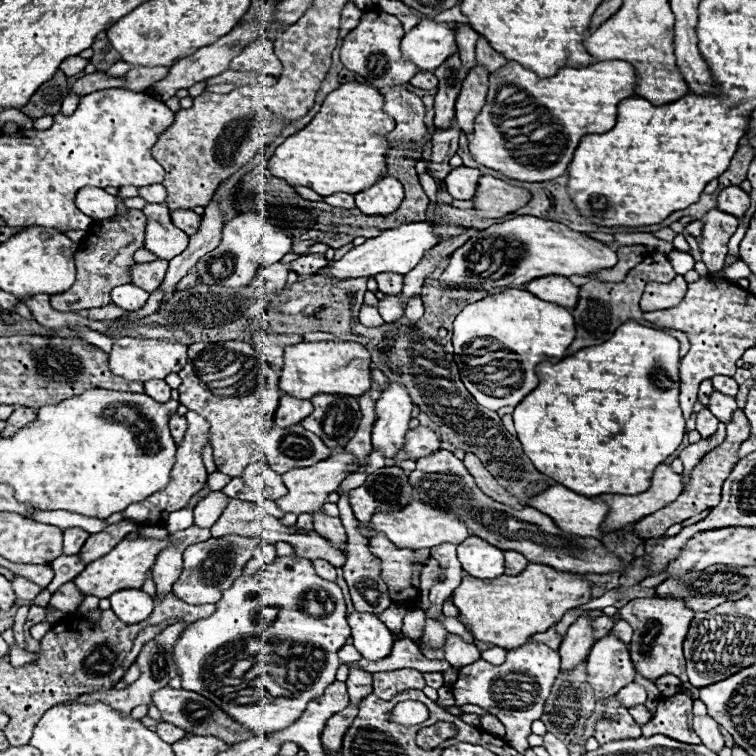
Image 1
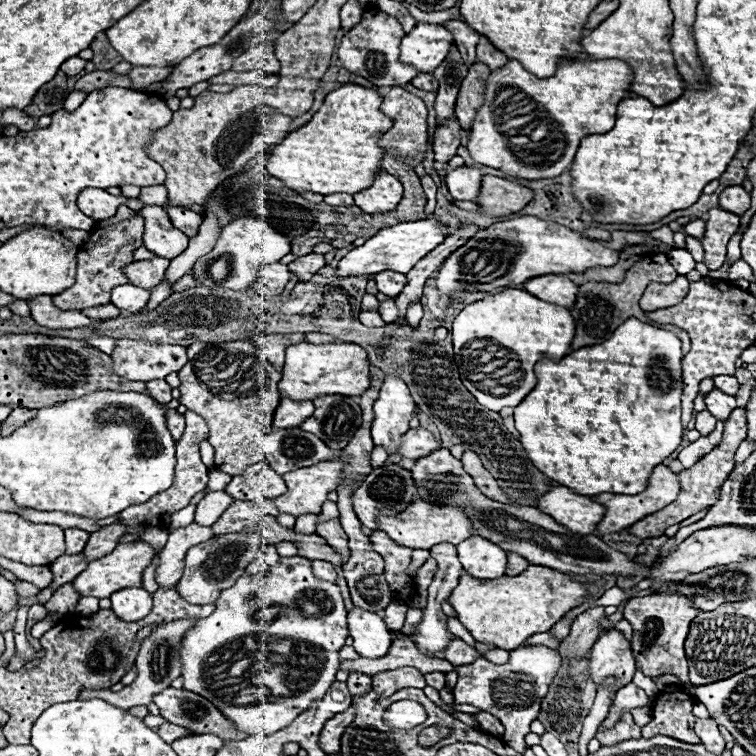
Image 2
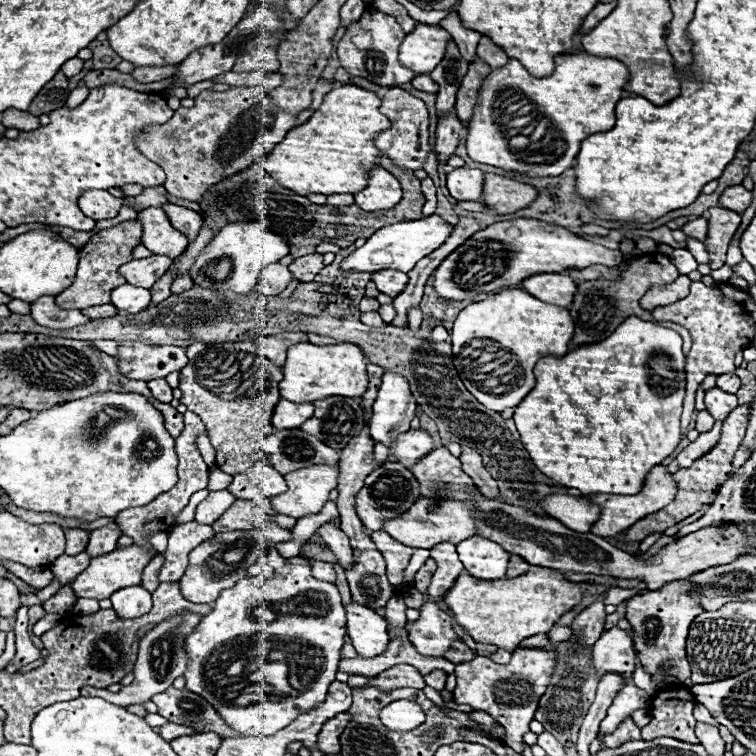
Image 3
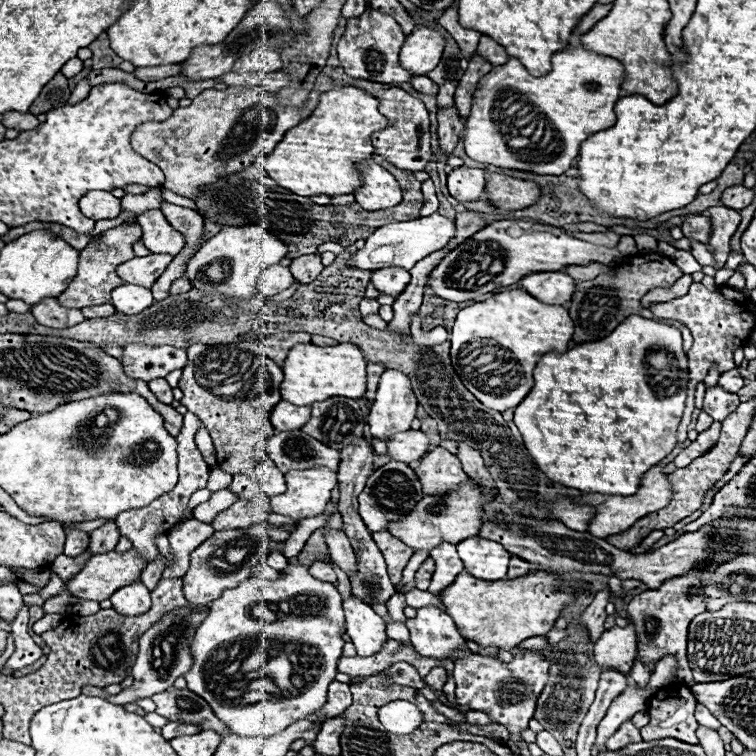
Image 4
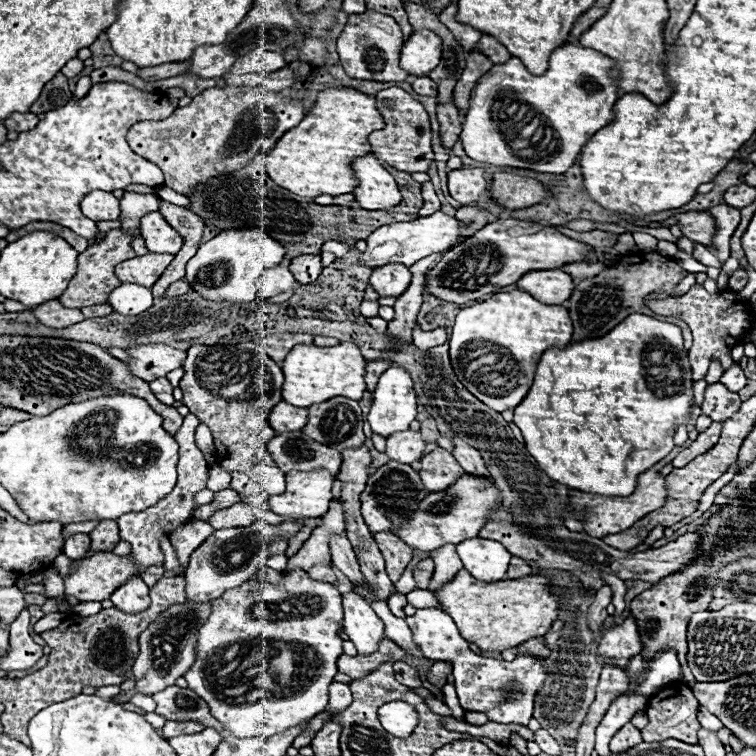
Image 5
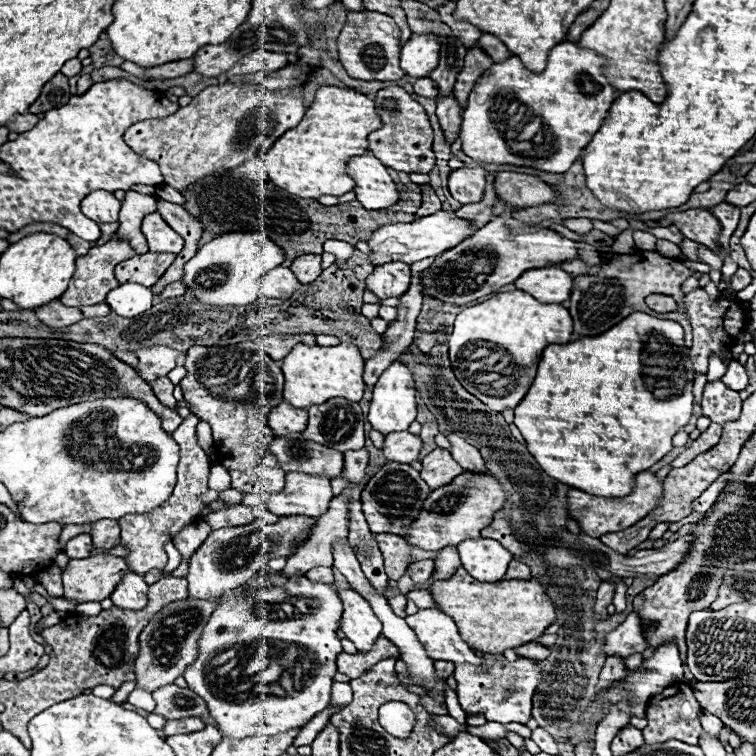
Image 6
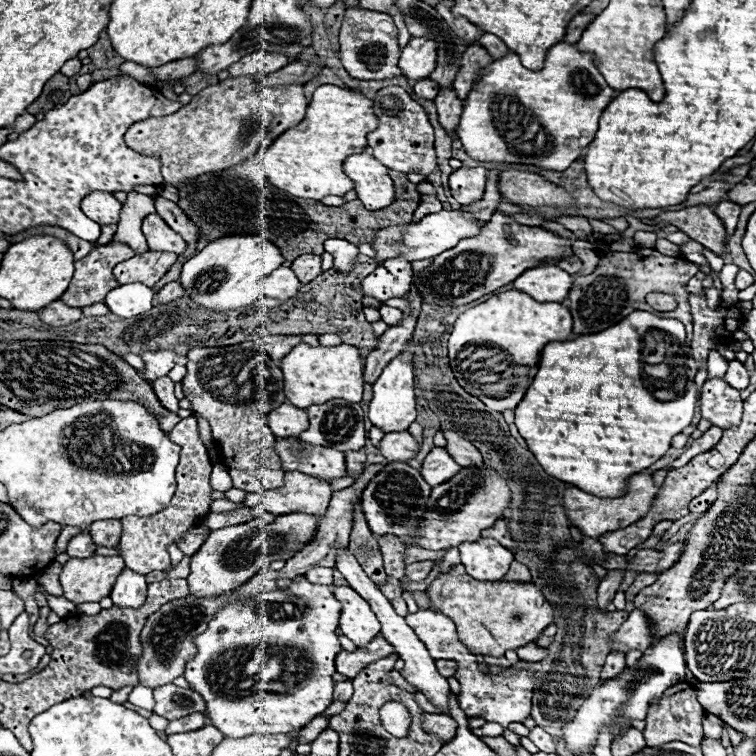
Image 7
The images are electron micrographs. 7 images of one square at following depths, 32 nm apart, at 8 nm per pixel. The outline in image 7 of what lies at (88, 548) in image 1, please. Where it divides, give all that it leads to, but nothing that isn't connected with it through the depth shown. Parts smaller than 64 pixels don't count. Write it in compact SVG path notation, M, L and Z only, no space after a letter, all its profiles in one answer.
M112 518L112 520L98 520L90 526L90 534L92 534L92 540L98 544L98 546L104 546L104 548L114 548L120 540L120 534L122 534L122 522Z

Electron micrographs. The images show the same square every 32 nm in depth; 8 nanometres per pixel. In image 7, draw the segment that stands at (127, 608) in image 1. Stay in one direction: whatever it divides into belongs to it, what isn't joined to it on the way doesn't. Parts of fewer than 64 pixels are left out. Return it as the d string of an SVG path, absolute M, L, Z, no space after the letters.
M124 568L124 572L120 572L118 580L112 586L110 598L116 606L122 608L138 608L144 604L146 600L146 580L142 574L136 574L130 568Z

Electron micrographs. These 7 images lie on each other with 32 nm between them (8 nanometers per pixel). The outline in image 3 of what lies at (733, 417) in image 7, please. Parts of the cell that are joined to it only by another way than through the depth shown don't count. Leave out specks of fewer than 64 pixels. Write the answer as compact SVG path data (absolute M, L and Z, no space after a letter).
M710 388L706 390L704 404L706 404L706 412L710 412L714 420L726 420L726 416L738 406L738 398L720 388Z

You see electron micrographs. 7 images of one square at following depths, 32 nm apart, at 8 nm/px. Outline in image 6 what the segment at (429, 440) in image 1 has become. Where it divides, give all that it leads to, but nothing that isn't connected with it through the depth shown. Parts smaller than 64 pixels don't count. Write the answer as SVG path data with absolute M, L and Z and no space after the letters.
M390 432L390 436L384 438L382 452L390 462L402 462L410 464L418 458L422 450L422 440L416 434L410 432Z

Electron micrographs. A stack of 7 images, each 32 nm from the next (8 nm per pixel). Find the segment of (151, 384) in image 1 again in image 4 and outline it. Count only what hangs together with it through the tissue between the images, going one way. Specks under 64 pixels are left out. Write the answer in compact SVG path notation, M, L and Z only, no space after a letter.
M152 380L148 386L162 404L172 404L172 386L166 380Z

